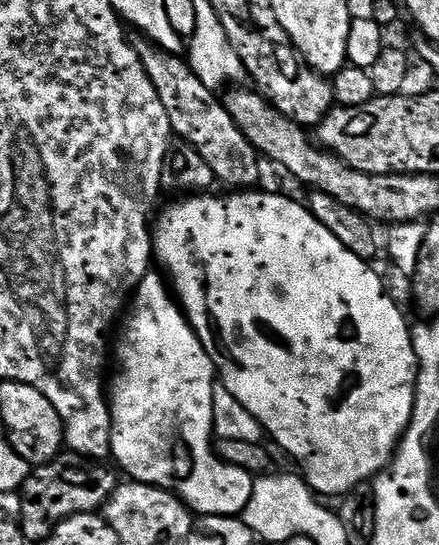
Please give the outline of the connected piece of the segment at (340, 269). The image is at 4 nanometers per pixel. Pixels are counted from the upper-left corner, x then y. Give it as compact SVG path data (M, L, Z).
M232 191L228 193L229 197L188 195L183 198L185 201L176 201L165 209L163 206L152 229L152 251L158 265L160 261L159 268L166 274L180 308L206 347L210 359L216 364L222 384L232 392L234 399L238 399L238 403L242 403L242 407L246 407L246 411L250 411L250 415L254 415L254 419L258 419L258 423L262 423L265 434L269 438L273 437L300 464L299 472L313 493L324 499L339 498L359 485L371 482L376 474L388 467L404 440L404 432L412 422L412 412L416 406L418 362L410 321L404 318L395 299L384 290L384 281L371 269L373 266L354 255L354 251L342 247L332 232L308 210L307 204L300 202L299 205L280 193L256 192Z

